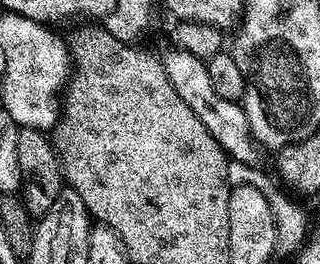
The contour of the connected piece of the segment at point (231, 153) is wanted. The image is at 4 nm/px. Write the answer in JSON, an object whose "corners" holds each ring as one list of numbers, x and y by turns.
{"corners":[[171,49,162,54,162,61,170,84,174,84,174,92,178,92,178,96,182,96,182,100,186,100,186,104,190,104,194,116,198,116,198,120,202,120,202,124,206,124,206,130,218,140,221,148,233,163,254,161,258,146,250,132,243,105,240,102,222,100,222,96,218,96,218,92,214,92,205,59,194,56,186,50]]}

